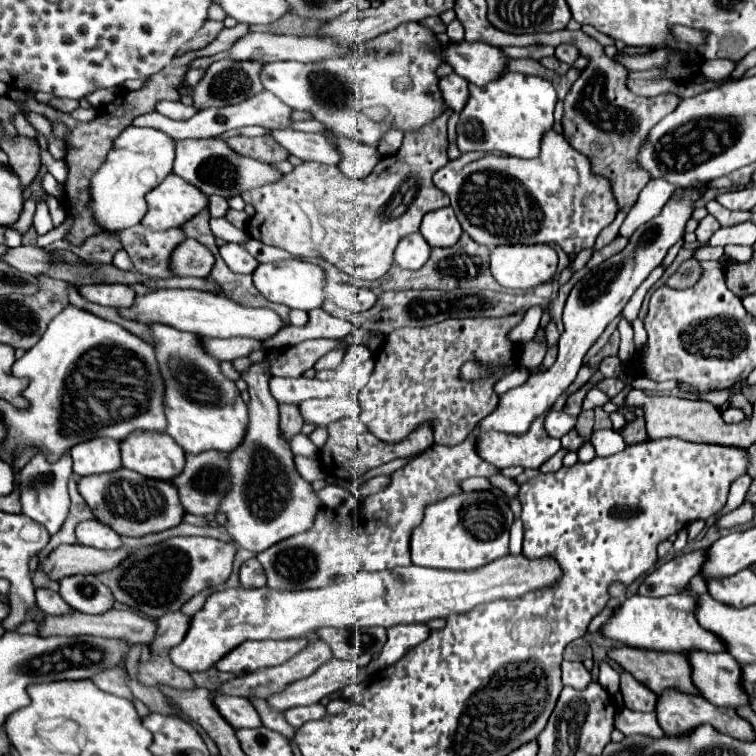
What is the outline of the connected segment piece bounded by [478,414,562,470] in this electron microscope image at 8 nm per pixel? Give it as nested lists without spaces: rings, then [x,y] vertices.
[[[546,414],[539,416],[530,426],[530,430],[522,436],[512,436],[504,432],[482,434],[478,442],[480,456],[500,470],[508,466],[540,468],[562,448],[560,440],[554,440],[544,432],[545,417]]]

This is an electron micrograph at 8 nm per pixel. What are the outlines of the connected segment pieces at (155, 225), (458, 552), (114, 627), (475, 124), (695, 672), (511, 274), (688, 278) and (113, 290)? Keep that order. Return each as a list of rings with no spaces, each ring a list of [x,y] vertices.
[[[170,174],[160,186],[148,192],[146,202],[148,212],[140,224],[150,230],[168,230],[182,226],[204,210],[208,206],[208,196],[180,176]]]
[[[462,492],[430,504],[422,524],[412,532],[410,552],[416,566],[440,570],[474,570],[508,554],[512,510],[492,492]]]
[[[70,610],[64,616],[42,616],[40,620],[36,620],[38,626],[38,634],[40,636],[82,636],[82,634],[90,634],[90,636],[104,636],[104,638],[124,638],[130,644],[142,642],[148,644],[154,638],[156,632],[156,622],[132,612],[132,610],[108,610],[104,614],[84,614],[84,612],[76,612]]]
[[[502,72],[496,80],[478,88],[470,84],[470,98],[458,120],[458,148],[460,152],[502,152],[516,158],[536,158],[540,152],[540,138],[552,128],[556,92],[544,78],[524,76],[518,72]]]
[[[690,652],[688,658],[692,662],[692,680],[708,702],[734,710],[750,706],[750,696],[742,686],[742,666],[728,652]]]
[[[506,244],[490,248],[490,272],[504,288],[532,288],[548,282],[558,256],[550,244]]]
[[[690,258],[680,264],[680,268],[670,276],[670,280],[666,284],[670,288],[688,288],[688,286],[694,286],[698,278],[700,278],[700,264],[698,264],[698,260]]]
[[[84,284],[78,286],[80,296],[100,306],[126,308],[134,302],[134,290],[126,284]]]

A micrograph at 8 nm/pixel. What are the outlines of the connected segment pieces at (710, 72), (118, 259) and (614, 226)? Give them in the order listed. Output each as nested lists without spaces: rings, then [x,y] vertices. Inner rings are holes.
[[[715,59],[704,61],[701,72],[707,81],[719,81],[731,74],[735,62],[728,59]]]
[[[124,249],[119,250],[113,257],[113,265],[123,271],[129,271],[133,267],[130,257]]]
[[[619,210],[614,221],[609,226],[604,228],[598,235],[593,247],[595,251],[602,249],[605,245],[612,242],[616,238],[616,236],[618,236],[620,226],[624,222],[625,218],[626,213],[622,210]]]

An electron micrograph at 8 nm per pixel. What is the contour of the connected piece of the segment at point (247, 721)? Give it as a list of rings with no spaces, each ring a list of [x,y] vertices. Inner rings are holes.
[[[216,692],[212,696],[212,704],[232,728],[258,728],[262,724],[256,708],[252,706],[248,698],[238,698],[238,696]]]

